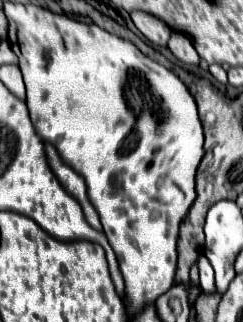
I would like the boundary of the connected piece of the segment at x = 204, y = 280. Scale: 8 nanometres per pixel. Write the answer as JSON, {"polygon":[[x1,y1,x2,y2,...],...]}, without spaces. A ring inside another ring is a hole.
{"polygon":[[201,254,201,258,197,260,199,264,199,286,205,293,213,293,215,290,215,278,213,266,207,262,207,258]]}

